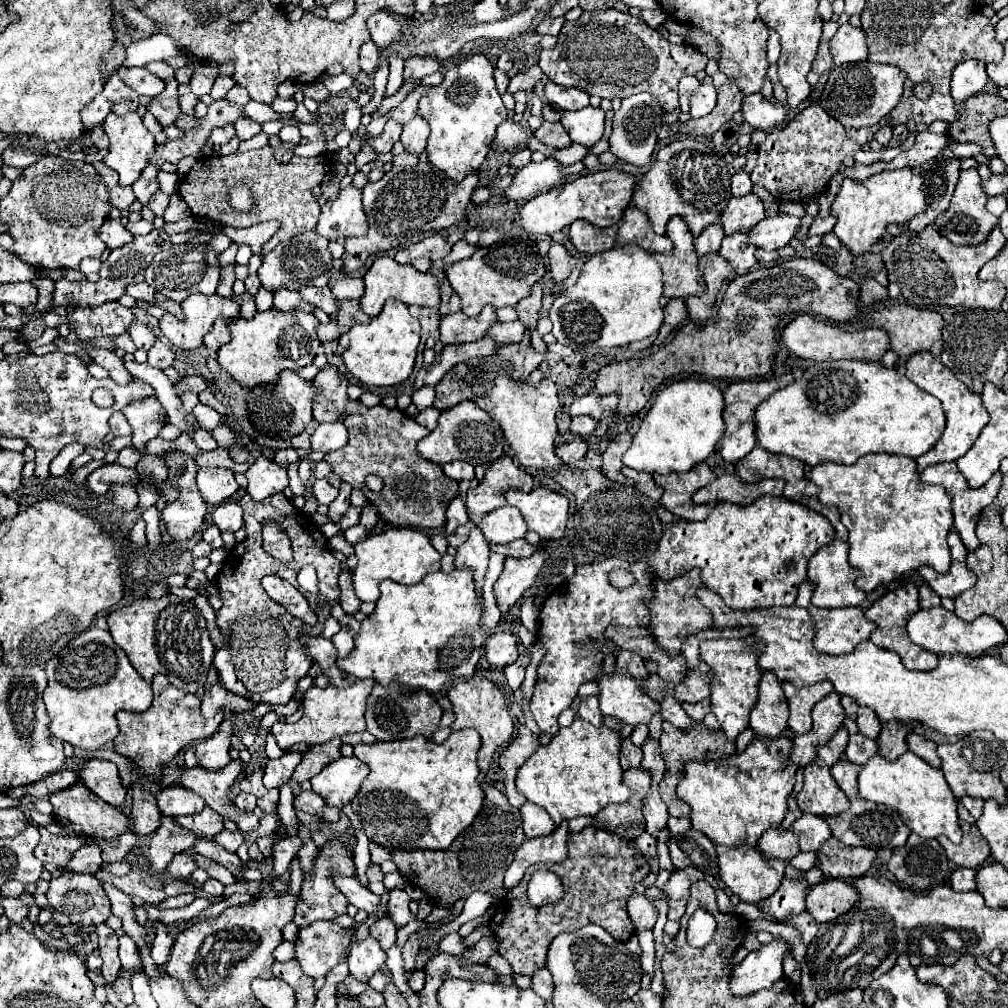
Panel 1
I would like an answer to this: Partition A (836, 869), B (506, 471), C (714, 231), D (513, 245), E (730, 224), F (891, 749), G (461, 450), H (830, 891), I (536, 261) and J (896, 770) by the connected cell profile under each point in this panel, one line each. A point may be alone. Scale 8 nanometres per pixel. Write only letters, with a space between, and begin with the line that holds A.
A
B
C
D I
E
F
G
H
J

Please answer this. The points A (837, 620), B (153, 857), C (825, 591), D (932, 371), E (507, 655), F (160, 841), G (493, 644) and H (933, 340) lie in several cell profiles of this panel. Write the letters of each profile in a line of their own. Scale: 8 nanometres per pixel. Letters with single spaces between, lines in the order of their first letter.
A
B F
C
D
E G
H

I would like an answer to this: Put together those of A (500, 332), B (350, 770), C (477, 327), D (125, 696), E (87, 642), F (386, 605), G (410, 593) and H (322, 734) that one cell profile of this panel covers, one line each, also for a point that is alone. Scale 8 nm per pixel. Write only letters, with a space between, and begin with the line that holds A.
A
B
C
D E
F G
H

